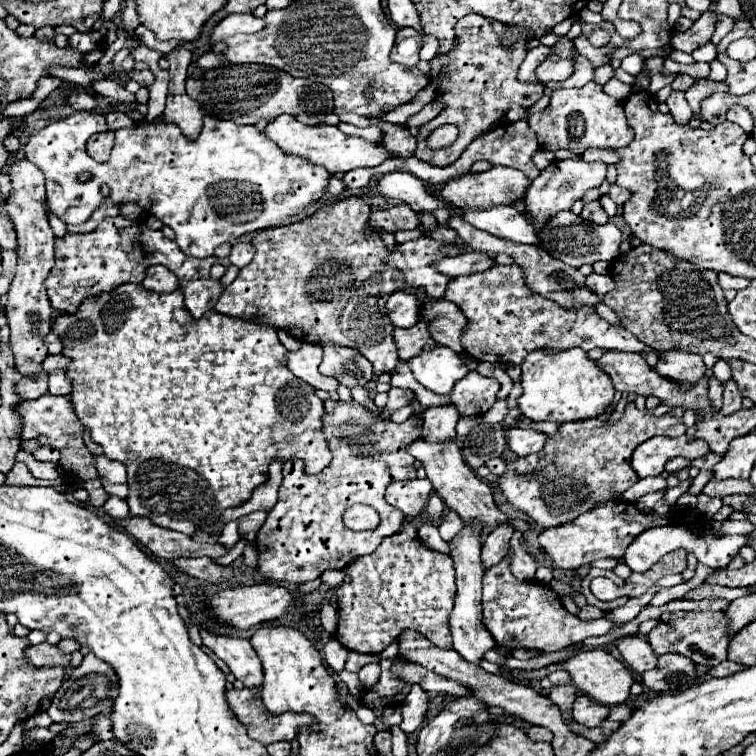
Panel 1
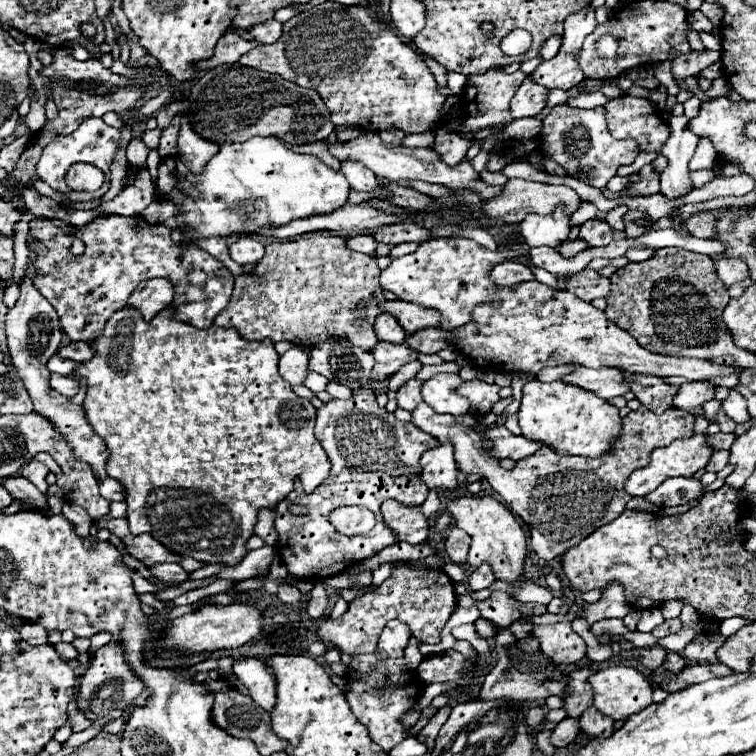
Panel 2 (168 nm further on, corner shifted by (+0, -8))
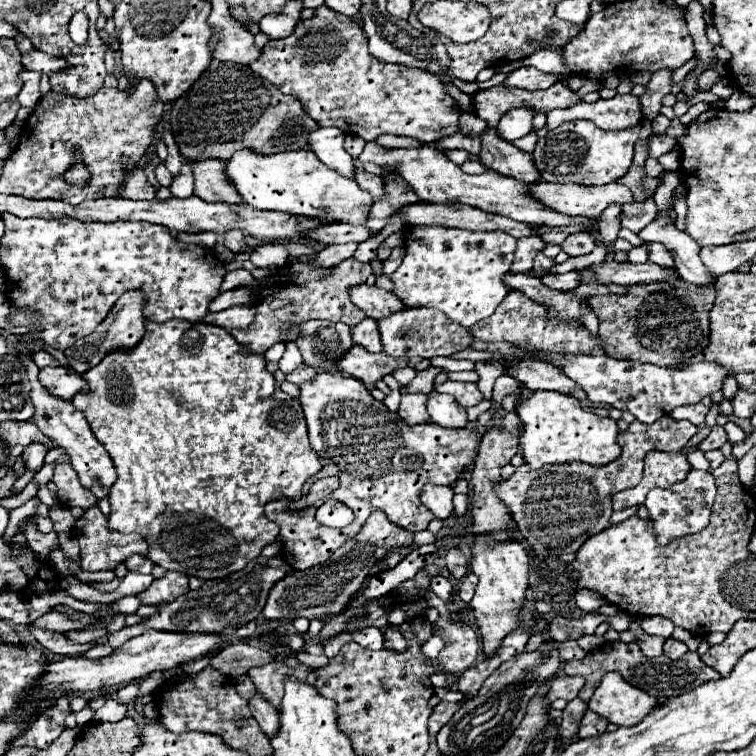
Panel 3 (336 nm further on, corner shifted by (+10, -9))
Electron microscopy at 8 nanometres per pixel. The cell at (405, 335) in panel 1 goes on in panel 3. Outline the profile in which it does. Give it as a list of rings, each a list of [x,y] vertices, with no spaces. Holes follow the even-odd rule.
[[[355,344],[353,350],[349,350],[349,354],[345,354],[345,358],[341,360],[341,370],[347,372],[349,376],[361,380],[365,386],[375,384],[383,376],[387,376],[393,370],[403,368],[403,366],[407,366],[407,360],[393,358],[385,352],[373,354],[373,352],[367,352],[359,344]]]

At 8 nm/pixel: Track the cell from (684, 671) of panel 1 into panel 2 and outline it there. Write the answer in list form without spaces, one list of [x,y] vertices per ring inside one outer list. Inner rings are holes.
[[[669,651],[669,653],[667,653],[667,657],[665,657],[665,663],[663,663],[663,665],[665,665],[669,671],[679,673],[679,671],[685,667],[685,663],[687,663],[687,661],[685,661],[685,659],[683,659],[679,653]]]

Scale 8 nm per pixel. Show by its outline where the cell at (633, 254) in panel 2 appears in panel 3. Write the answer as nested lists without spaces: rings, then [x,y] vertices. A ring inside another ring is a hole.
[[[645,242],[645,244],[641,244],[641,248],[645,248],[649,252],[649,262],[655,262],[659,266],[673,266],[673,258],[669,258],[669,252],[661,244]]]

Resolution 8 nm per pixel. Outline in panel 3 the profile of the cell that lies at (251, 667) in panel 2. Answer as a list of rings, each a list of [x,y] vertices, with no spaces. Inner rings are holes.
[[[255,690],[255,694],[249,698],[249,710],[253,714],[253,718],[259,722],[261,730],[271,738],[273,732],[277,732],[279,726],[279,712],[275,706],[271,706],[271,702],[267,702],[259,690]]]

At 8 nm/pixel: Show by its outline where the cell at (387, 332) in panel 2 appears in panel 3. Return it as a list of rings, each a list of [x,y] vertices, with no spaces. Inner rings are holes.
[[[365,318],[361,320],[357,326],[351,328],[353,340],[361,346],[365,346],[369,352],[381,352],[381,338],[379,338],[379,330],[377,330],[377,320],[373,318]]]

